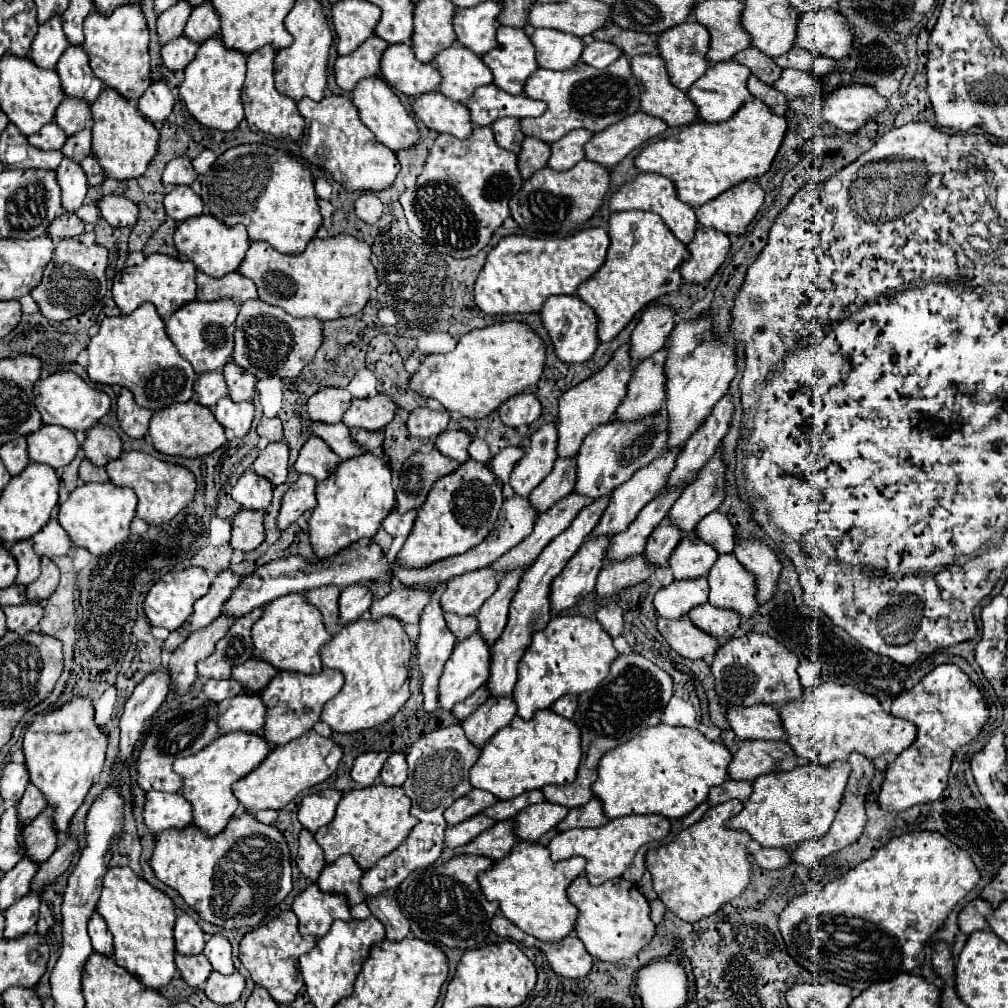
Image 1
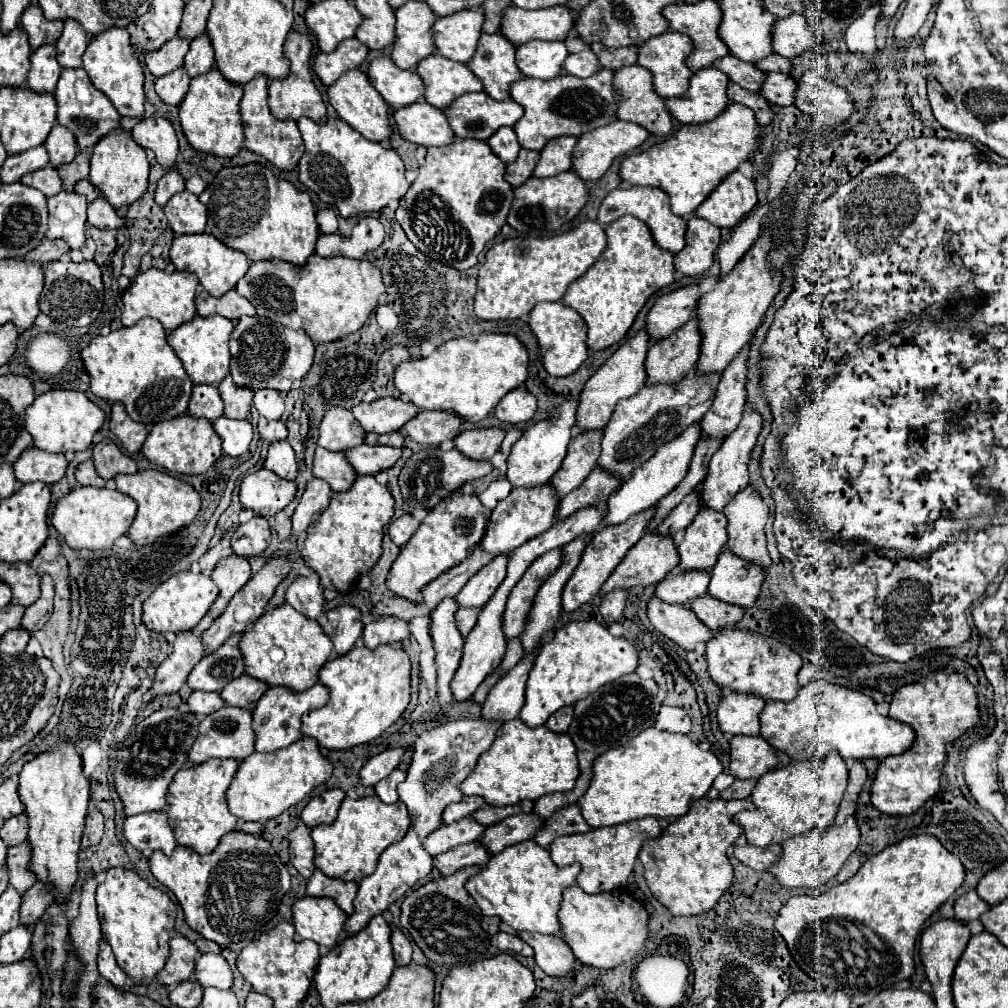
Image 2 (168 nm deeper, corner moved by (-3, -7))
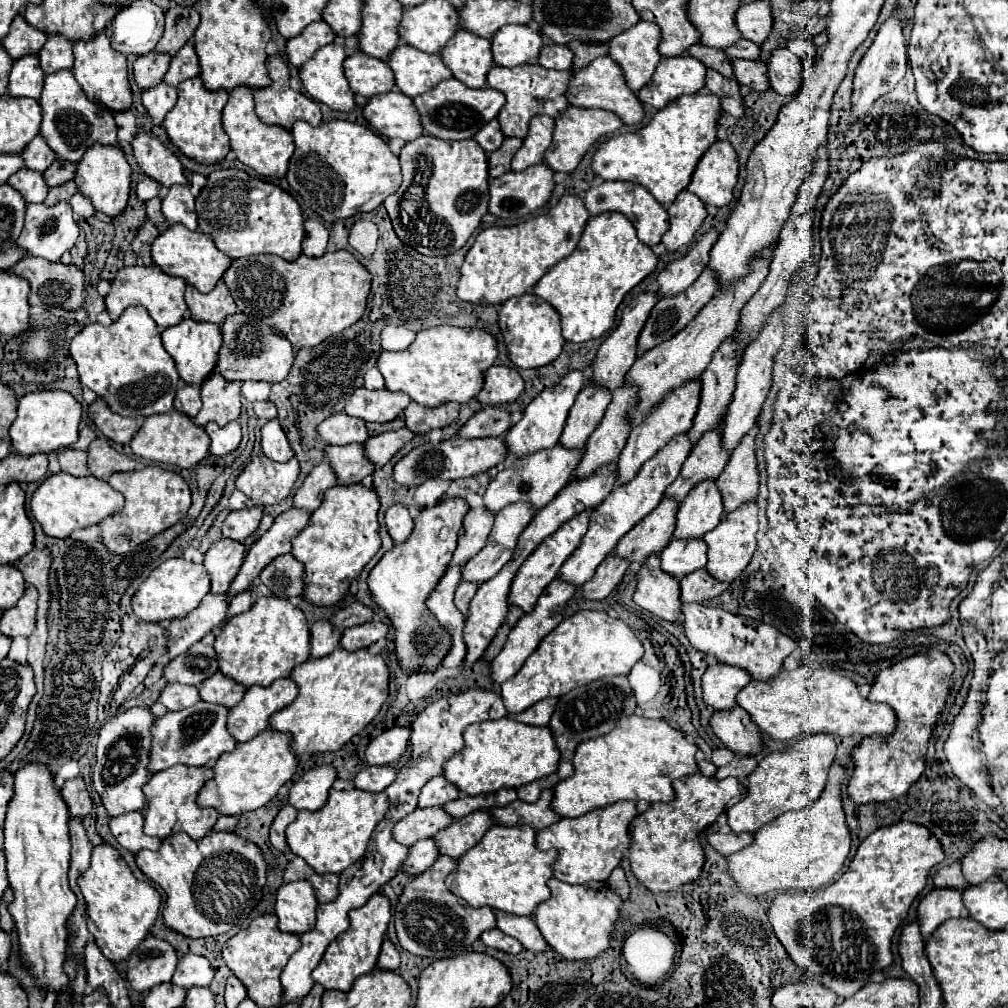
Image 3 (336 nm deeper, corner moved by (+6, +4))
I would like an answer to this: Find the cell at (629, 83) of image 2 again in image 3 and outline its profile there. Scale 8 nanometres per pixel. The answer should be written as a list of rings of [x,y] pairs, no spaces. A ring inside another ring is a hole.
[[[609,55],[595,59],[591,65],[583,69],[575,69],[575,77],[569,83],[569,101],[575,107],[595,107],[613,111],[615,115],[621,117],[625,125],[637,125],[645,117],[643,103],[639,103],[639,97],[631,89],[627,89],[623,69]]]

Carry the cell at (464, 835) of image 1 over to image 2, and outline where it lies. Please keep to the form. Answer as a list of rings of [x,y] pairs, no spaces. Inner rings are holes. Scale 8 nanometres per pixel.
[[[470,816],[464,820],[456,820],[456,824],[448,824],[448,826],[442,824],[440,828],[436,828],[436,832],[432,832],[432,836],[424,838],[424,850],[430,856],[438,856],[440,852],[446,852],[454,846],[476,842],[482,836],[482,832],[484,826],[472,820]]]

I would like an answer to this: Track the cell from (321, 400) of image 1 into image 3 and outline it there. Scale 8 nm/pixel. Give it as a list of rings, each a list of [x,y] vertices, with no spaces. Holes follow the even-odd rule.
[[[345,411],[333,413],[325,421],[321,421],[317,427],[317,433],[329,445],[363,443],[369,437],[365,429],[365,421],[359,417],[351,417]]]

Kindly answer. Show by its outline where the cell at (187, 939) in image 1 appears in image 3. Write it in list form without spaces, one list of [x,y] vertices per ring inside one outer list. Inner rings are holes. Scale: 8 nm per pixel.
[[[149,935],[127,961],[127,979],[135,991],[171,981],[177,967],[177,951],[171,943]]]

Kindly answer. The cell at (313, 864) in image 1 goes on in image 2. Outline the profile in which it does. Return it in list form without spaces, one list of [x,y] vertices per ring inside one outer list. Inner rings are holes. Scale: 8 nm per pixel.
[[[300,822],[298,828],[294,828],[290,834],[288,834],[288,840],[290,840],[290,862],[292,866],[308,880],[314,872],[314,842],[310,838],[310,828]]]

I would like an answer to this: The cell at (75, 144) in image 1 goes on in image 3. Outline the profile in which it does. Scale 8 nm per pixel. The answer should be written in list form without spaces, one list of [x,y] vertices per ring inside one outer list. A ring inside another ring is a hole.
[[[57,159],[57,161],[53,161],[53,163],[51,163],[51,167],[43,173],[45,181],[49,183],[49,187],[63,185],[65,181],[73,179],[73,175],[75,175],[75,165],[73,165],[73,161],[65,163],[65,161],[59,161],[59,159]]]

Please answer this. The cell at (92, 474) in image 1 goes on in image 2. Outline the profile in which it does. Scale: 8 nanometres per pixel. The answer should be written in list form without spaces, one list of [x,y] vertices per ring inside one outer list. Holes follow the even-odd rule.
[[[86,460],[86,462],[78,464],[74,476],[76,476],[78,484],[82,484],[82,486],[98,486],[98,488],[100,488],[100,486],[106,486],[106,482],[96,474],[92,460]]]

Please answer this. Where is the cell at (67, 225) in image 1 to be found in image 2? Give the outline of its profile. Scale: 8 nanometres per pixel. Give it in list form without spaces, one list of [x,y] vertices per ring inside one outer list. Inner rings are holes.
[[[44,240],[40,246],[36,246],[32,252],[28,252],[28,256],[24,256],[26,262],[42,262],[42,264],[48,264],[48,262],[54,262],[54,260],[60,260],[68,254],[68,248],[64,246],[62,240]]]

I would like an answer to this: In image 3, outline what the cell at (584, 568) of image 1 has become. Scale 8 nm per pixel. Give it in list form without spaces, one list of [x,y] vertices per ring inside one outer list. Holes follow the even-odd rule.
[[[687,435],[675,437],[675,441],[671,441],[671,445],[665,445],[651,461],[647,461],[647,465],[643,465],[643,469],[635,475],[635,481],[631,481],[631,485],[623,485],[623,489],[617,487],[609,493],[609,497],[591,513],[589,529],[587,529],[585,537],[581,539],[581,545],[567,557],[567,561],[563,563],[563,567],[559,571],[559,577],[565,583],[581,587],[587,579],[591,579],[595,575],[595,569],[615,549],[619,539],[625,533],[629,533],[639,523],[639,519],[643,519],[647,513],[651,513],[659,505],[665,489],[679,475],[679,469],[685,463],[685,459],[689,457],[689,451],[691,451],[691,443],[687,441]]]

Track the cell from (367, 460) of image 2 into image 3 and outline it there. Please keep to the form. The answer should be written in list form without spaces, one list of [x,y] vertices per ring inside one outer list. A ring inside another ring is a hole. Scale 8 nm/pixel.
[[[399,429],[399,431],[387,431],[381,433],[377,437],[369,437],[363,443],[365,449],[365,457],[375,465],[375,467],[383,467],[387,461],[391,461],[391,457],[407,443],[415,437],[415,433],[411,433],[409,429]]]

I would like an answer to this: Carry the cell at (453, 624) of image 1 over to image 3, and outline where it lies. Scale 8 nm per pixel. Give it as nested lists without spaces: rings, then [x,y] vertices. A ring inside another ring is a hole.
[[[469,581],[459,583],[459,587],[457,587],[457,591],[455,591],[455,607],[457,607],[463,615],[467,615],[469,601],[473,599],[473,595],[475,595],[477,587],[479,587],[477,583],[469,583]]]

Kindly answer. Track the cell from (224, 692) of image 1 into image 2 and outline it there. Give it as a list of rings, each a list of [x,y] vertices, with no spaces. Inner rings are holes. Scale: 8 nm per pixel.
[[[192,692],[188,698],[188,708],[196,716],[208,716],[224,706],[224,700],[216,692]]]

